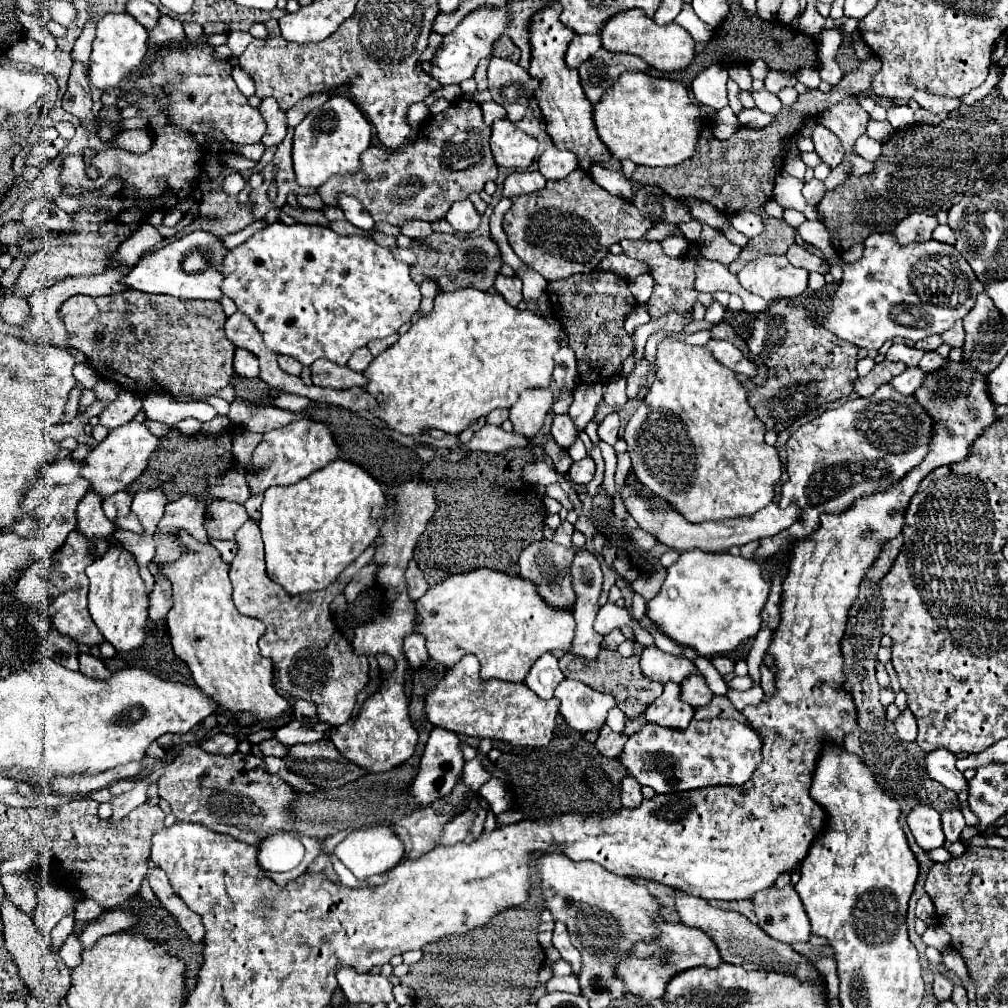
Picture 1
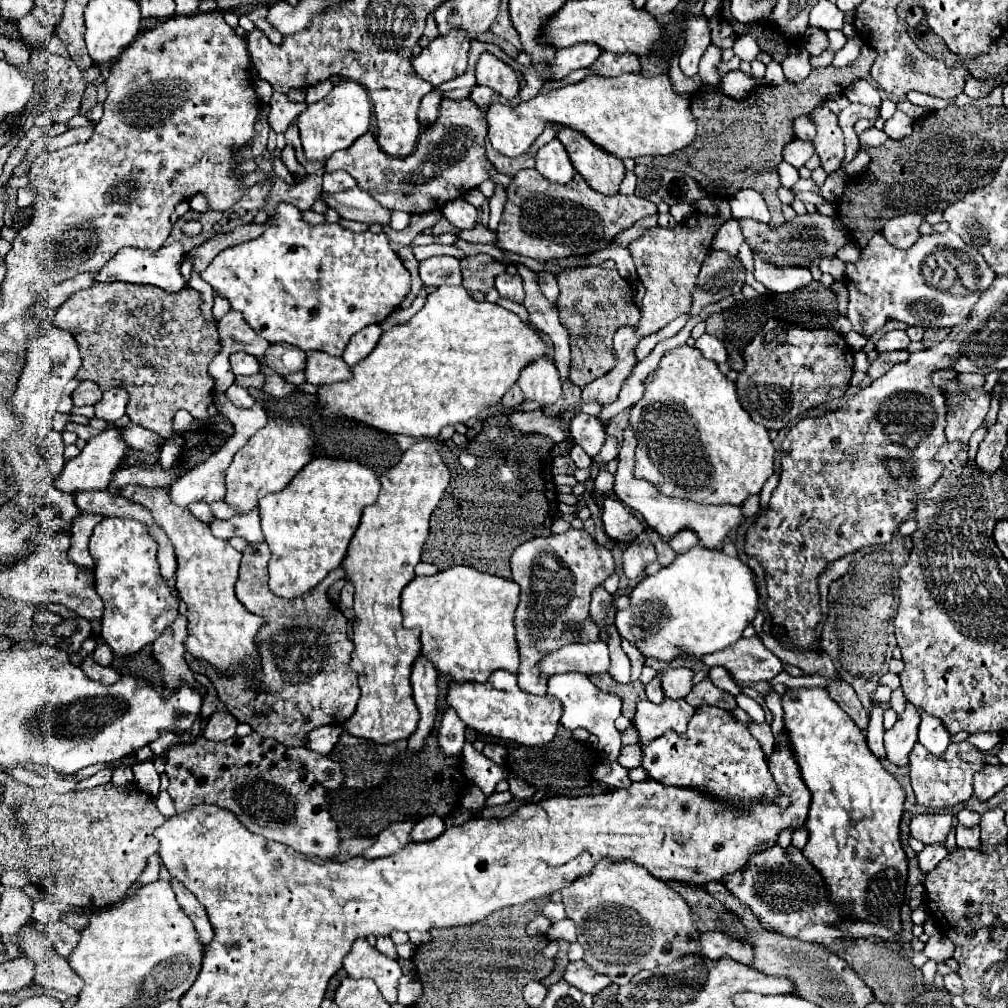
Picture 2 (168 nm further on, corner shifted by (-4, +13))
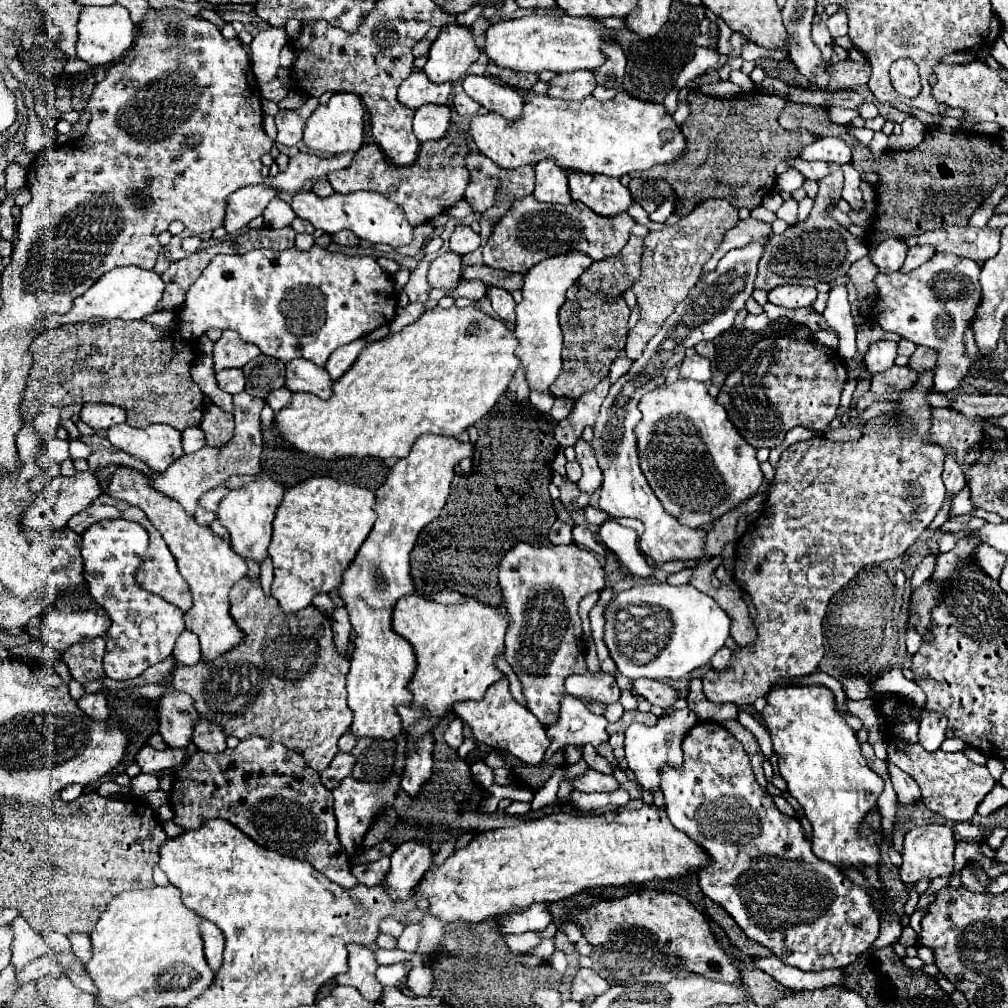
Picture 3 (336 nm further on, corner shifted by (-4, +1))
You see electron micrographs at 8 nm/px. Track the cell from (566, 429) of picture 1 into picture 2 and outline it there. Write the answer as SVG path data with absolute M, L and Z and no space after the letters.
M576 414L570 422L570 434L578 446L584 448L588 456L596 456L604 444L606 432L602 422L596 416L588 414Z

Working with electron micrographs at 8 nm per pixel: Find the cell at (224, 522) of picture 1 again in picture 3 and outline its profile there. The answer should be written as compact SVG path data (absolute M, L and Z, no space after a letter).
M246 392L234 394L234 420L236 432L232 440L222 448L204 446L194 454L184 454L170 468L164 470L162 476L152 476L156 488L166 496L174 496L190 514L194 514L198 500L204 492L226 482L226 478L234 474L256 474L260 472L260 452L262 452L262 432L260 432L260 410L264 408L262 398L254 398Z

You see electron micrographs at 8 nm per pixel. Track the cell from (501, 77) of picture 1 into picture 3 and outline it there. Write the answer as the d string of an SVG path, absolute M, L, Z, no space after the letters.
M466 76L462 88L482 108L496 112L506 120L514 120L522 112L522 98L518 92L506 88L504 84L498 84L488 76Z

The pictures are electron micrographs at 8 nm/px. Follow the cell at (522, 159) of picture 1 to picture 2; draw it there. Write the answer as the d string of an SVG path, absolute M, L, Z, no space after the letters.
M620 74L616 78L586 76L572 86L564 86L550 94L538 94L536 98L516 106L494 102L486 110L486 116L488 140L494 150L504 156L522 156L542 134L548 120L552 120L556 128L568 120L570 128L580 130L590 140L596 140L596 144L606 152L612 152L622 160L638 156L664 156L686 148L696 136L690 96L678 94L672 88L668 74Z

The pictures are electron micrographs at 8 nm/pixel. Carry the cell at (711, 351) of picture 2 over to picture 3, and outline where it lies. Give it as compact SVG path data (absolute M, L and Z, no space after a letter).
M692 356L692 358L684 358L680 368L678 368L678 378L680 380L696 380L696 382L708 382L712 376L710 372L710 360L702 358L702 356Z

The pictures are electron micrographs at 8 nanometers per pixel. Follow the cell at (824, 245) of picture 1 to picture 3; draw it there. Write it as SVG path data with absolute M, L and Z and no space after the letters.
M934 254L926 264L910 274L878 274L878 300L870 318L884 330L896 332L914 344L928 346L938 352L934 370L934 390L950 392L966 376L970 368L968 350L964 344L964 330L978 306L978 272L976 262L954 254Z

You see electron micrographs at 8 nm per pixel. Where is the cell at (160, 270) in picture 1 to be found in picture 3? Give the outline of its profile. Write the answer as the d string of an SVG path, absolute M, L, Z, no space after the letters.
M114 268L112 272L106 272L106 276L102 276L92 288L88 288L88 292L84 292L84 296L78 296L72 304L72 308L64 314L64 316L54 316L52 318L52 328L46 330L54 330L54 328L62 328L66 324L82 324L82 322L104 322L104 320L124 320L124 322L132 322L132 320L142 320L144 316L152 314L156 310L156 306L162 300L162 292L164 292L164 282L160 280L160 276L152 270L140 270L140 268Z

